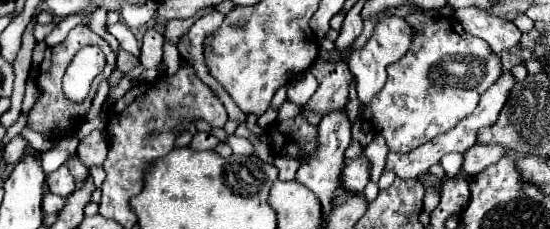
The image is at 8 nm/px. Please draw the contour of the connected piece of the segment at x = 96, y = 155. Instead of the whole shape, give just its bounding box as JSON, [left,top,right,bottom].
[77,130,108,167]

